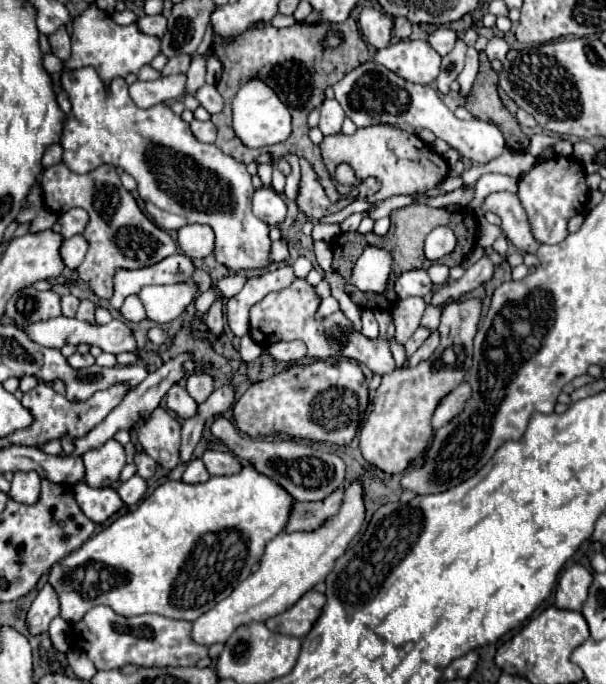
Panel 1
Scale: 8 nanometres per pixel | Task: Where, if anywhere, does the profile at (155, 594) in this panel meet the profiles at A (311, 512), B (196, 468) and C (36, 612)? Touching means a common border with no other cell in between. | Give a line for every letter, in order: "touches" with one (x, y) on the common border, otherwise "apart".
A: touches (290, 515)
B: touches (195, 482)
C: touches (58, 596)

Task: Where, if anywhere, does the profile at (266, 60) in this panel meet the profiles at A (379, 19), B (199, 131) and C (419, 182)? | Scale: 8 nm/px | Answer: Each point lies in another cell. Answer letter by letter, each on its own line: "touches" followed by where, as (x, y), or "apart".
A: touches (361, 35)
B: touches (216, 129)
C: touches (325, 166)

